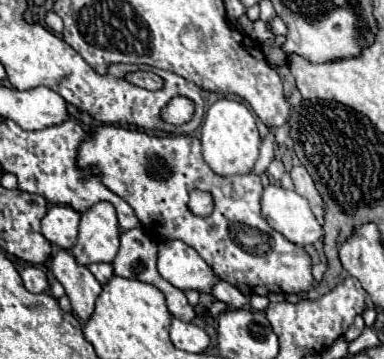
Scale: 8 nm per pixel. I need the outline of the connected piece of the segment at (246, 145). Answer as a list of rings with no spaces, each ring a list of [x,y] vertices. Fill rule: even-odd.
[[[217,100],[205,114],[201,126],[201,152],[209,168],[219,176],[237,176],[253,172],[255,160],[259,156],[261,136],[255,126],[255,118],[243,102],[237,100]]]

